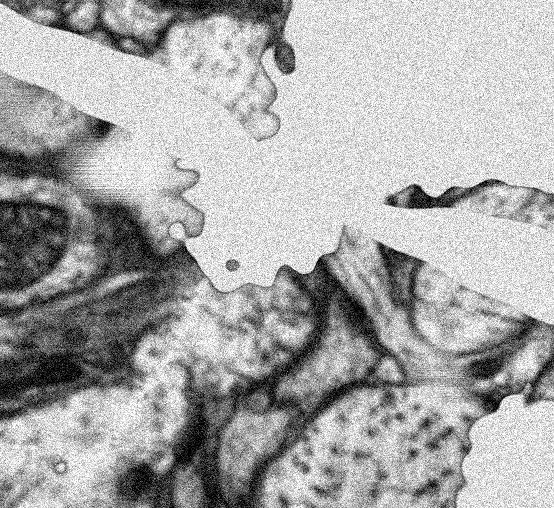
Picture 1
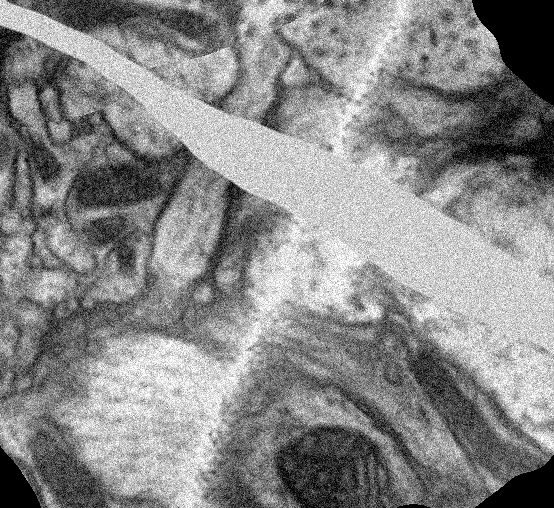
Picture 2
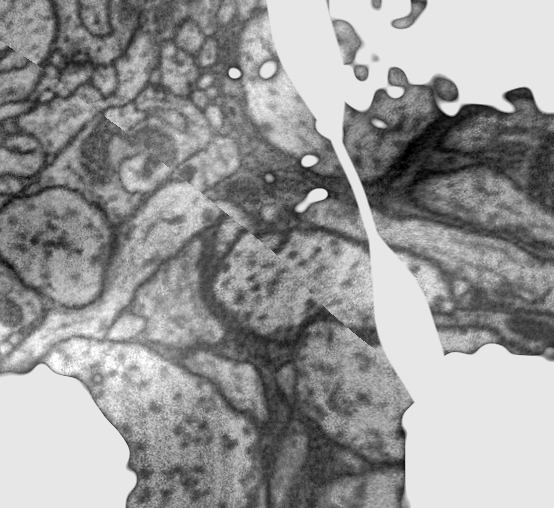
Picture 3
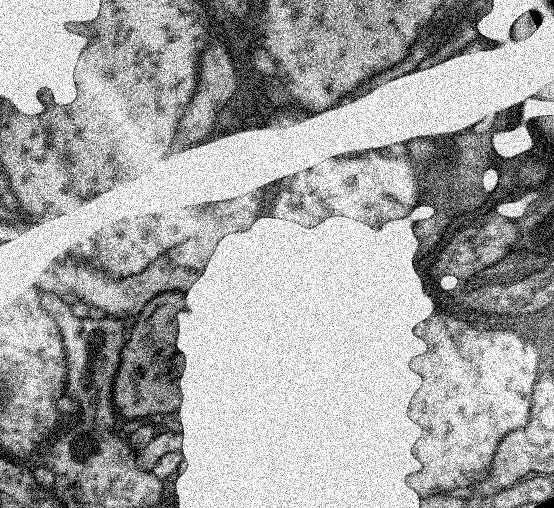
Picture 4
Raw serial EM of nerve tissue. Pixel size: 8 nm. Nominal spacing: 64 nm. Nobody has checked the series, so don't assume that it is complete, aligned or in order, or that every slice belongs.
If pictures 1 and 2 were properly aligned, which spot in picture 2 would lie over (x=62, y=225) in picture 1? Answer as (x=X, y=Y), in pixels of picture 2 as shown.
(x=291, y=446)

